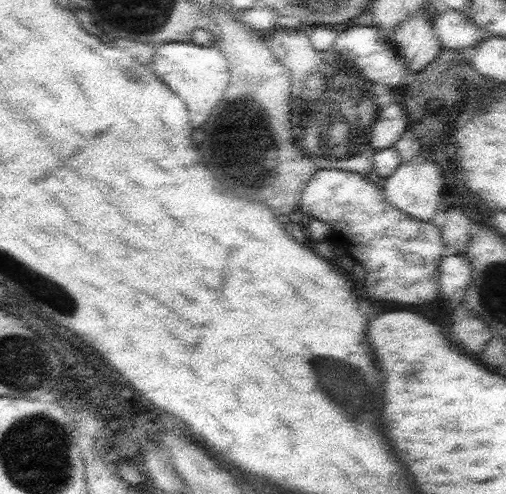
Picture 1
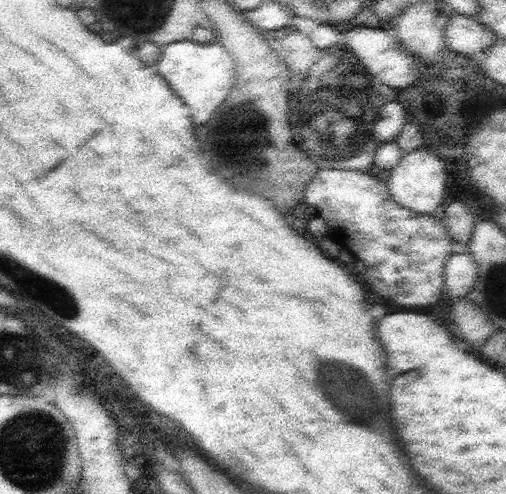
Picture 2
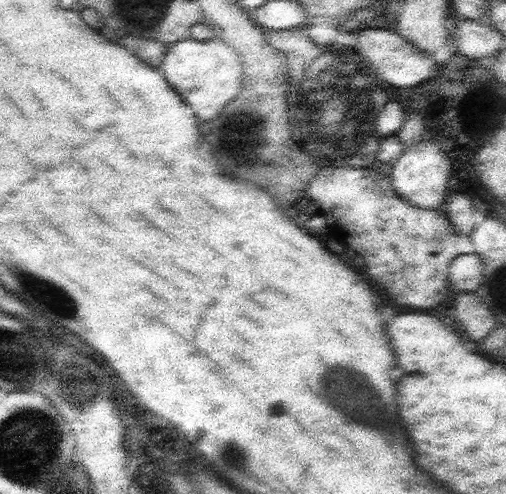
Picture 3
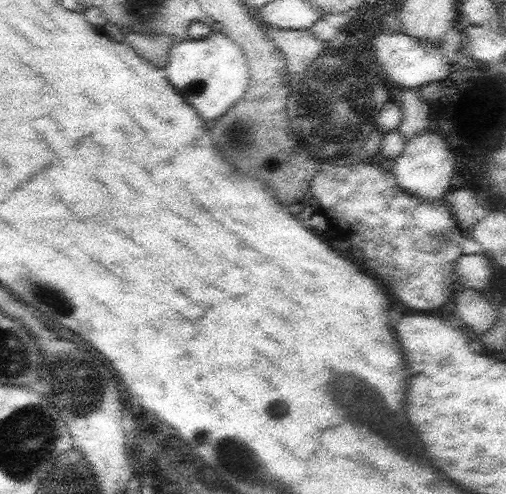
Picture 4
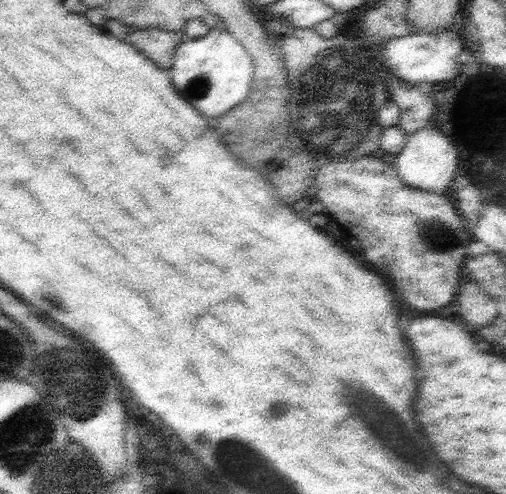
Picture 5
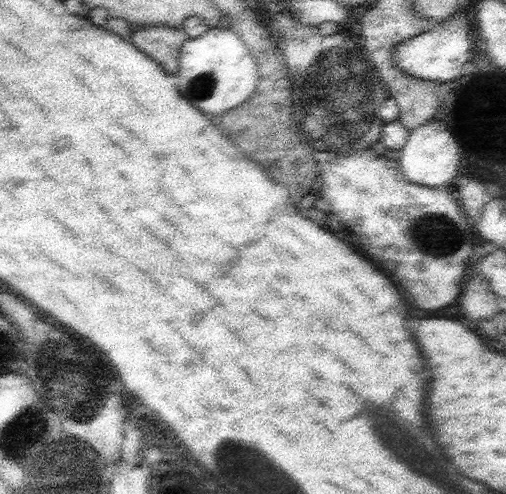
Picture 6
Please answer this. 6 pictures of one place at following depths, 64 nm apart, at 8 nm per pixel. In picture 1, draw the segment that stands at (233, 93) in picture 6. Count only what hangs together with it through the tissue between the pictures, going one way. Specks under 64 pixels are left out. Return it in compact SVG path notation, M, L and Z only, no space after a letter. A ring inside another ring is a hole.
M217 40L209 48L201 48L193 42L163 44L157 48L153 64L155 64L157 78L161 78L175 92L175 96L179 96L181 102L185 102L193 128L201 126L207 120L209 112L217 106L221 96L227 92L229 78L231 78L229 64L221 54Z

